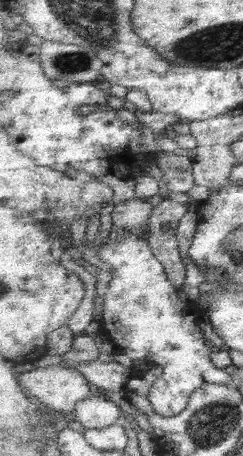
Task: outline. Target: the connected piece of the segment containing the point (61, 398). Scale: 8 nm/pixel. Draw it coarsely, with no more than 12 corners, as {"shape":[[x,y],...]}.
{"shape":[[34,367],[21,374],[28,394],[73,414],[98,391],[75,367]]}

